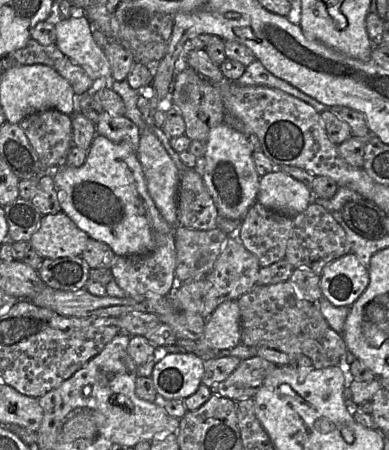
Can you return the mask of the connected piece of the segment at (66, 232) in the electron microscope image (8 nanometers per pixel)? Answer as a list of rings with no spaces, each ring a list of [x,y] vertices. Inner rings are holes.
[[[63,211],[41,217],[29,243],[43,258],[81,256],[90,237]]]

